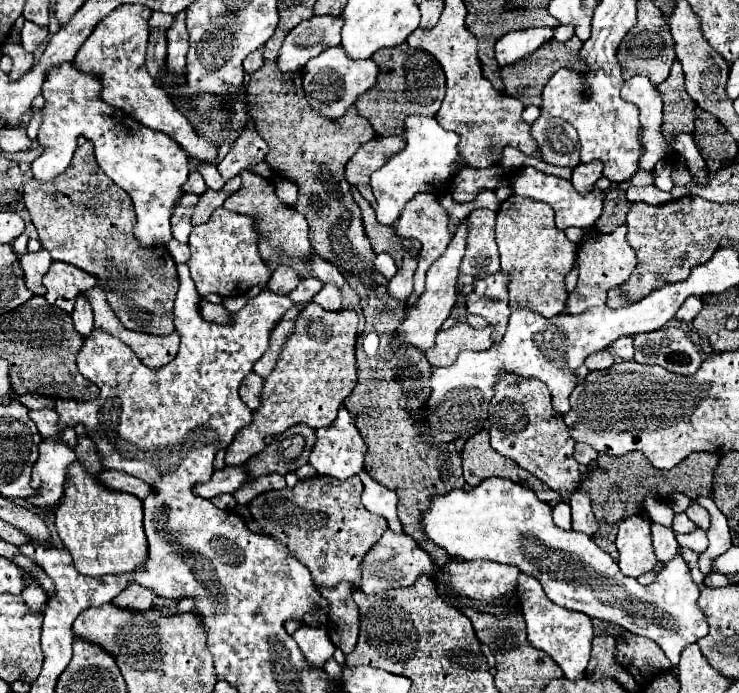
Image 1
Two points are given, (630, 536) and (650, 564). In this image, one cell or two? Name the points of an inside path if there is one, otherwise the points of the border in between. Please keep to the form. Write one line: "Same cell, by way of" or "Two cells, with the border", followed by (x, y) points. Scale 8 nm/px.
Same cell, by way of (632, 555)

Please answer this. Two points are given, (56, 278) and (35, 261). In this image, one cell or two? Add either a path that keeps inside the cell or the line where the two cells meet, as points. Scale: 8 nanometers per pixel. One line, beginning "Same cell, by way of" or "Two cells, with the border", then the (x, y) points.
Two cells, with the border (45, 296), (45, 286), (43, 283), (43, 279), (44, 276), (48, 273), (48, 270), (50, 269), (50, 266), (52, 265), (53, 261)

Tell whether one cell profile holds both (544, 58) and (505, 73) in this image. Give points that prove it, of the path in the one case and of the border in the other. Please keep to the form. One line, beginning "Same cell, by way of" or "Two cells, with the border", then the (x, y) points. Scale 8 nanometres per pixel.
Same cell, by way of (526, 73)

